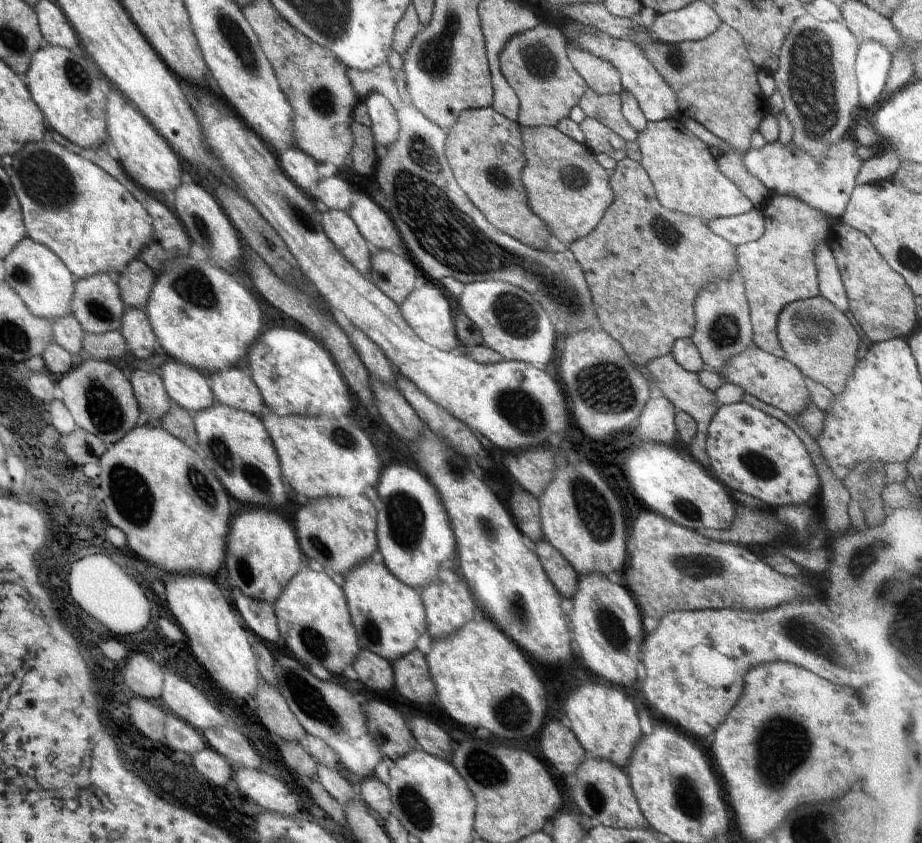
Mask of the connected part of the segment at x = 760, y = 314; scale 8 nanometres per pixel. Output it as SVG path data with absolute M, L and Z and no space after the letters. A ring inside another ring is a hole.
M769 196L761 213L765 224L762 238L738 245L736 258L744 276L754 332L753 344L768 354L785 359L786 354L776 336L778 316L791 302L821 295L814 250L828 238L832 228L828 226L827 214L806 206L796 196Z

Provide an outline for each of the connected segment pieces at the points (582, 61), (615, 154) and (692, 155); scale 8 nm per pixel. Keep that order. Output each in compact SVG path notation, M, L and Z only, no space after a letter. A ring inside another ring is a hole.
M566 43L566 54L576 72L586 80L588 87L596 94L600 96L606 96L606 94L620 96L622 94L623 88L619 72L610 62L600 60L592 56L590 52L576 48L574 44Z
M586 117L579 126L586 139L585 146L592 152L605 154L616 161L626 157L625 140L601 122Z
M677 118L648 121L646 130L637 138L642 160L654 186L656 200L674 212L700 220L738 216L753 209L753 204L720 172L709 146L694 136Z

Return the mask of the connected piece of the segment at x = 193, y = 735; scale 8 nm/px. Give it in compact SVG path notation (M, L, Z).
M174 714L164 718L164 734L172 750L180 750L186 754L196 754L208 746L200 731Z

